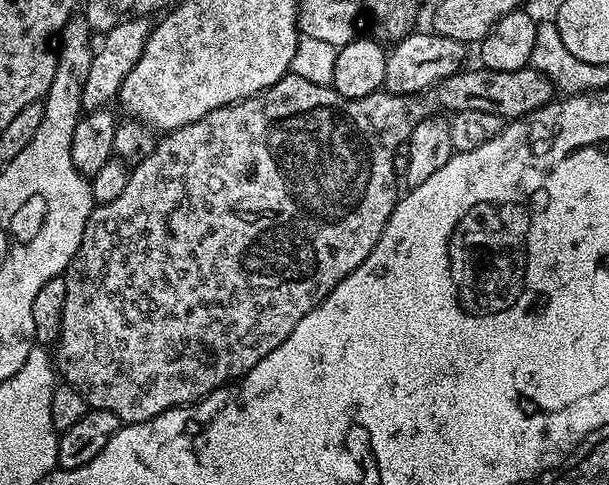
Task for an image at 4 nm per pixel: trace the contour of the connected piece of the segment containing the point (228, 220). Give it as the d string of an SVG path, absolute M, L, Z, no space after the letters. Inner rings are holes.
M531 65L520 68L516 72L496 72L485 69L478 69L478 71L468 70L461 69L457 71L455 75L446 77L443 81L437 83L434 89L421 91L419 95L390 95L387 91L381 89L375 91L373 95L367 95L361 99L347 99L339 95L331 85L315 84L304 77L289 73L283 75L274 85L270 85L264 91L258 92L257 95L240 99L238 102L231 103L230 105L222 105L222 109L214 109L210 113L206 113L206 117L202 117L190 125L182 125L178 129L161 134L157 138L154 153L150 153L150 157L146 157L146 161L135 164L131 168L125 191L119 197L114 197L114 201L106 201L105 203L93 206L90 217L86 221L86 229L82 233L82 245L78 249L76 256L72 258L72 263L68 266L67 272L64 275L66 281L65 307L61 309L60 337L54 344L54 366L59 378L63 382L69 383L74 389L78 389L78 393L82 393L82 397L88 402L89 408L106 409L110 413L117 415L120 418L121 424L127 425L150 421L154 417L158 417L175 407L186 407L189 403L197 403L199 399L204 399L210 392L218 390L218 388L239 379L240 376L245 375L250 369L254 369L254 365L258 365L258 361L262 361L262 357L266 357L266 353L274 353L274 349L278 349L278 345L282 345L282 341L286 341L286 337L290 337L294 325L298 325L298 321L302 321L302 317L306 317L306 313L314 310L347 275L354 273L354 269L358 269L358 265L362 265L362 261L366 261L366 257L370 257L374 245L382 237L382 233L390 221L392 210L396 207L398 198L398 190L396 191L398 172L394 165L396 151L407 144L408 138L412 136L412 130L421 121L435 116L439 112L436 111L439 107L445 107L448 113L462 110L482 110L485 113L498 114L503 116L505 120L511 121L520 119L523 115L529 115L531 111L537 111L538 108L552 102L554 98L554 84L552 80Z

